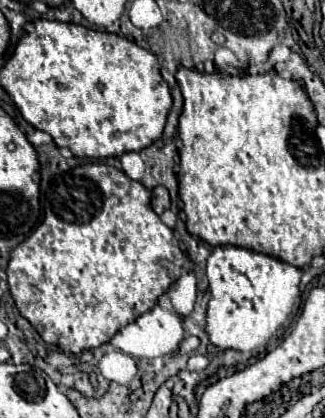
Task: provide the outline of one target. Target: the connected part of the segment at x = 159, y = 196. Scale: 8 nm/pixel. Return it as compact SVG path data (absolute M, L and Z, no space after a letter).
M155 186L151 190L151 204L153 204L153 210L157 214L163 214L169 206L171 206L171 200L169 200L169 192L165 186Z

